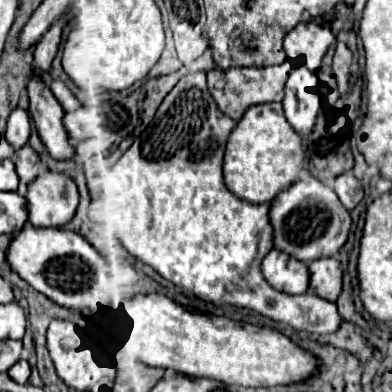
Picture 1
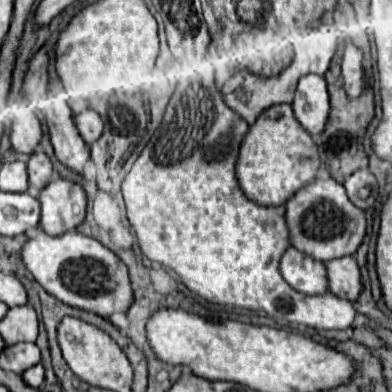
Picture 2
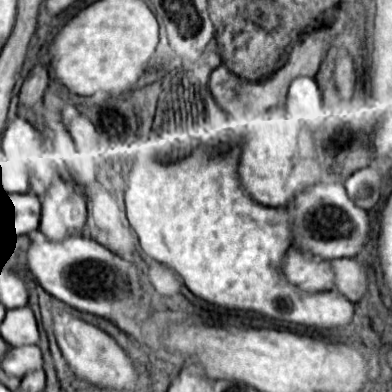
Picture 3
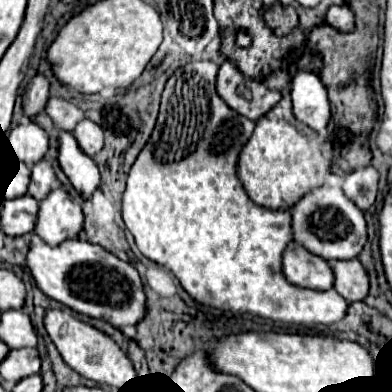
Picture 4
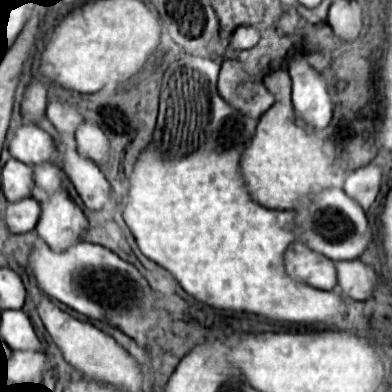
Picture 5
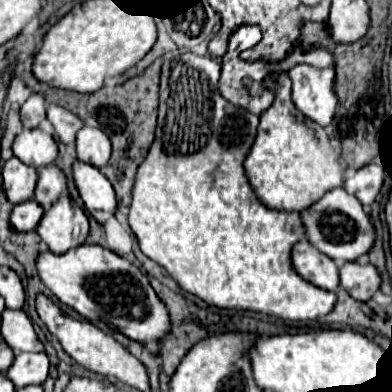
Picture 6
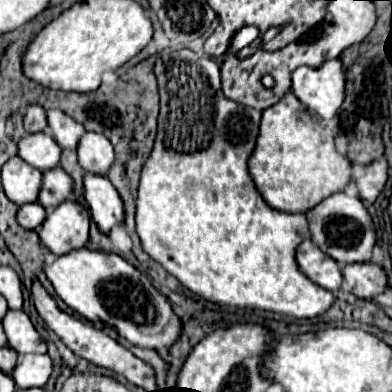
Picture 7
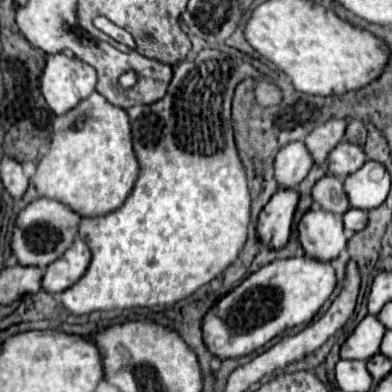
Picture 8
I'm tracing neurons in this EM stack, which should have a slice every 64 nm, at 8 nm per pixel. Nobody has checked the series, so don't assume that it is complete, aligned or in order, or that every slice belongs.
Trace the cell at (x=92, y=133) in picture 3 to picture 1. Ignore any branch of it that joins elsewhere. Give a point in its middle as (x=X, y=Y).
(x=80, y=123)

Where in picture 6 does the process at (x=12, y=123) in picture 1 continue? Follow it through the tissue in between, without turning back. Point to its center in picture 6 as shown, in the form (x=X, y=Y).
(x=35, y=148)

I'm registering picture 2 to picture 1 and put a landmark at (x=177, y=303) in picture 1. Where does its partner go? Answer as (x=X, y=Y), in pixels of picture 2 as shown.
(x=191, y=308)

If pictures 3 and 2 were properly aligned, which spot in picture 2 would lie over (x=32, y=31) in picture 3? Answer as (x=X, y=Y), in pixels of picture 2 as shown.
(x=31, y=31)

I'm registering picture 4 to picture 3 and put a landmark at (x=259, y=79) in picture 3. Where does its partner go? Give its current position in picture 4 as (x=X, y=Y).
(x=263, y=78)

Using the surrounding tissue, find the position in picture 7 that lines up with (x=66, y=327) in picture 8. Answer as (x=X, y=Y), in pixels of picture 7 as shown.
(x=323, y=325)

